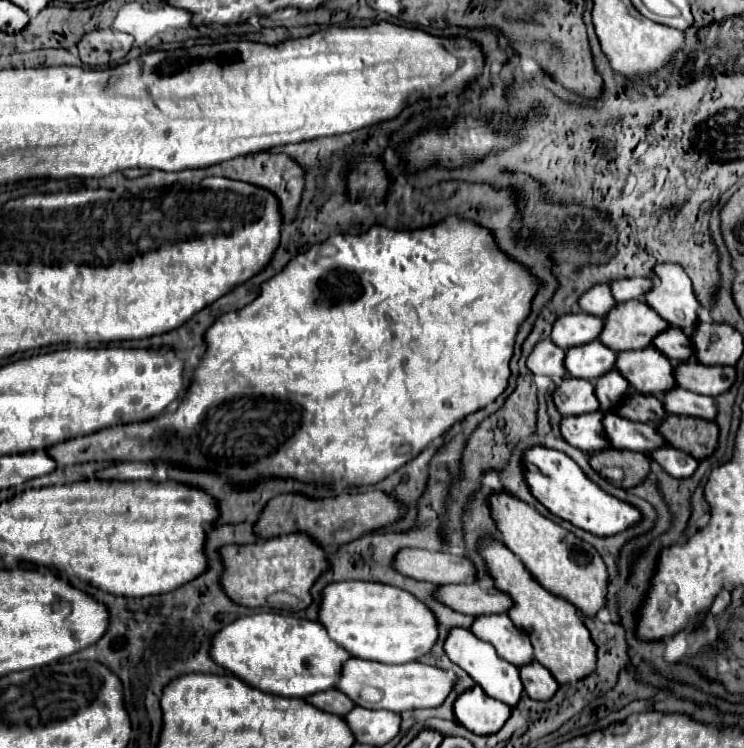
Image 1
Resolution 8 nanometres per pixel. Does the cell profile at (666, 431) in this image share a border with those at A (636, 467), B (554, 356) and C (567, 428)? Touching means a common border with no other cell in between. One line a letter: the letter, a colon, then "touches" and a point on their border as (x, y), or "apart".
A: apart
B: apart
C: apart

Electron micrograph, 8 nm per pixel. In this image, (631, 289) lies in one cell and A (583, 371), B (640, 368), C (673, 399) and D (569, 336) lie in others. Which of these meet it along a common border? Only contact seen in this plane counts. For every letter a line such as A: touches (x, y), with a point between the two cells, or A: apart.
A: apart
B: apart
C: apart
D: apart

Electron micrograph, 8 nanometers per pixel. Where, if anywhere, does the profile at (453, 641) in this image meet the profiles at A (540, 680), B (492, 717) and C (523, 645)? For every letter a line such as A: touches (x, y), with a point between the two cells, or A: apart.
A: touches (521, 682)
B: touches (492, 696)
C: touches (493, 648)

